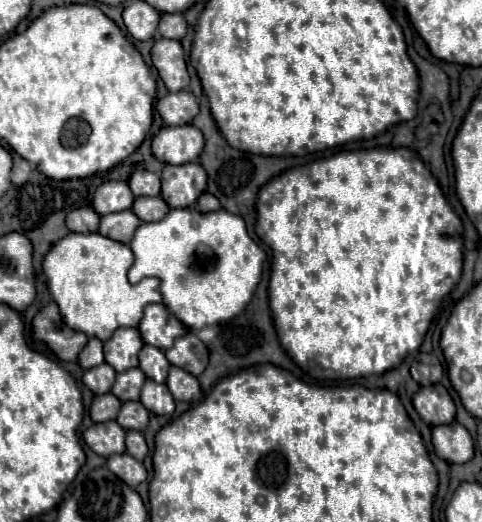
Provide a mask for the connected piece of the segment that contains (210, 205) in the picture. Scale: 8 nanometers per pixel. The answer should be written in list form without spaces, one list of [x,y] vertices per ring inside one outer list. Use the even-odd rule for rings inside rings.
[[[203,192],[203,194],[199,196],[199,202],[195,204],[195,208],[197,208],[199,212],[215,212],[215,210],[221,208],[221,204],[219,204],[219,200],[217,200],[213,194]]]

